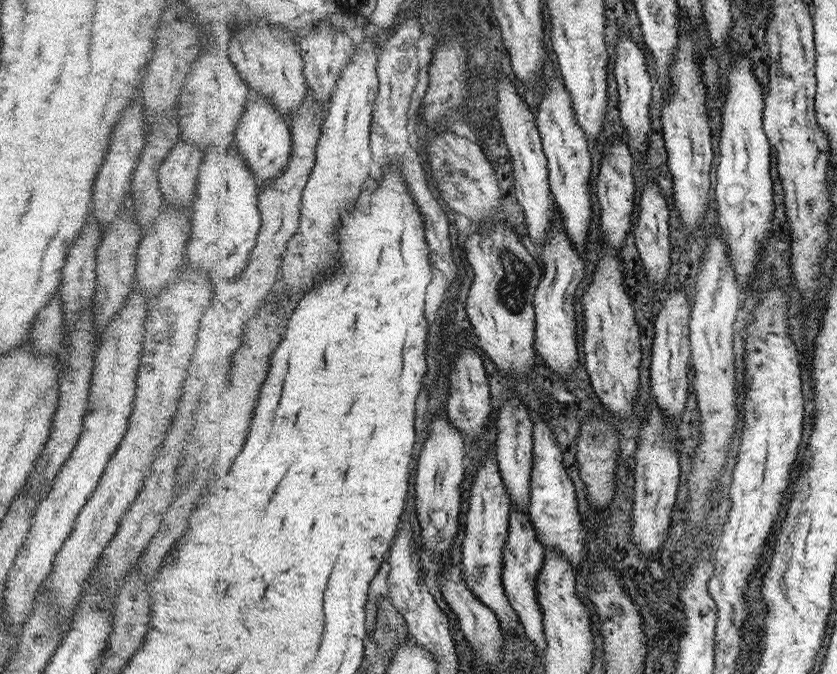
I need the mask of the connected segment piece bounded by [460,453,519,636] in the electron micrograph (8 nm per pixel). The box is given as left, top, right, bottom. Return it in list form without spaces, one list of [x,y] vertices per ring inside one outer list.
[[[494,454],[486,455],[480,463],[470,487],[468,513],[466,514],[466,531],[464,532],[462,554],[464,582],[472,594],[491,608],[500,621],[500,626],[514,636],[518,628],[519,615],[512,606],[503,584],[503,551],[509,536],[510,497],[503,483],[499,464]]]

